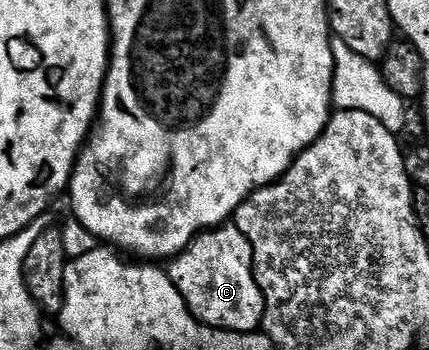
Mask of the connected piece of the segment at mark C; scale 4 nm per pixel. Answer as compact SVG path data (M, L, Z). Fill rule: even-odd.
M228 223L195 237L171 265L168 278L178 287L186 307L204 325L235 333L254 333L264 325L264 296L252 268L252 248L235 224Z

